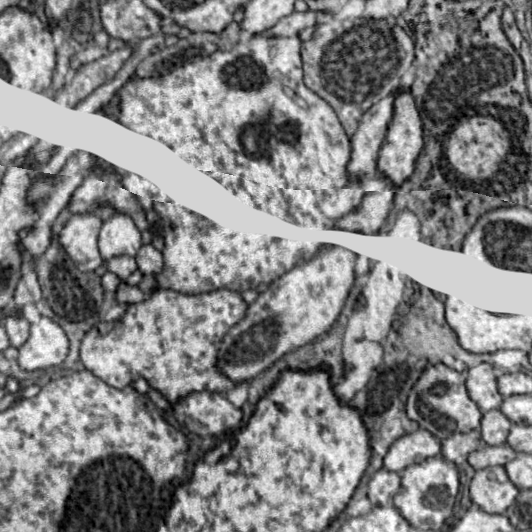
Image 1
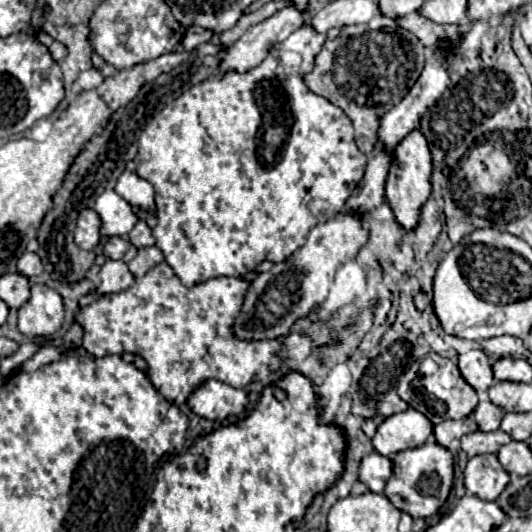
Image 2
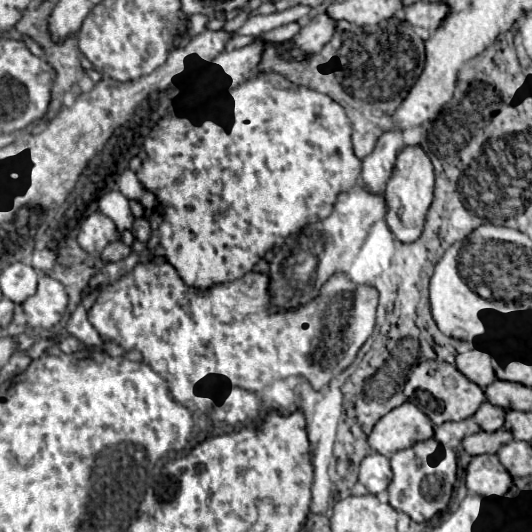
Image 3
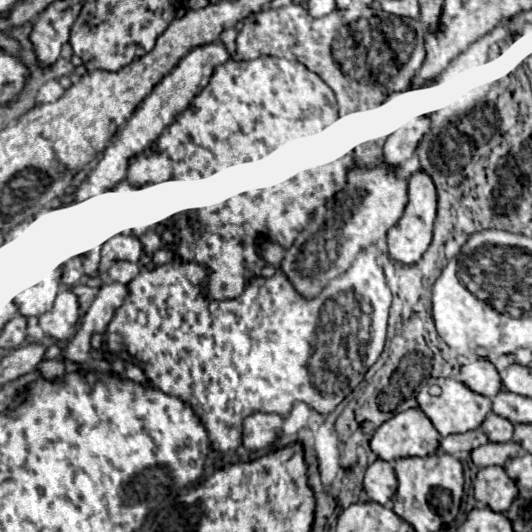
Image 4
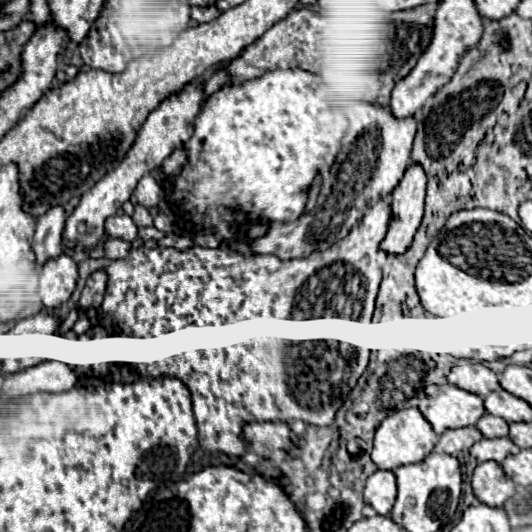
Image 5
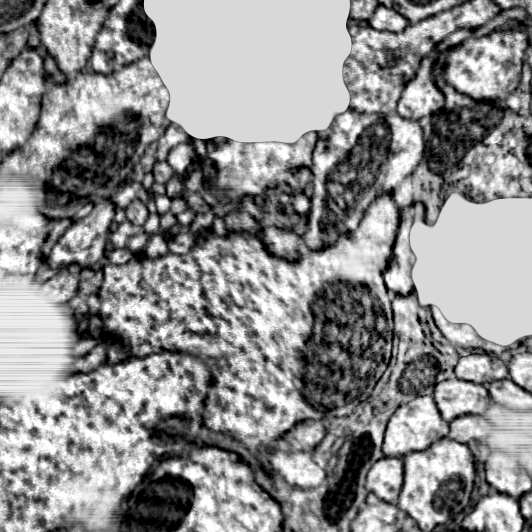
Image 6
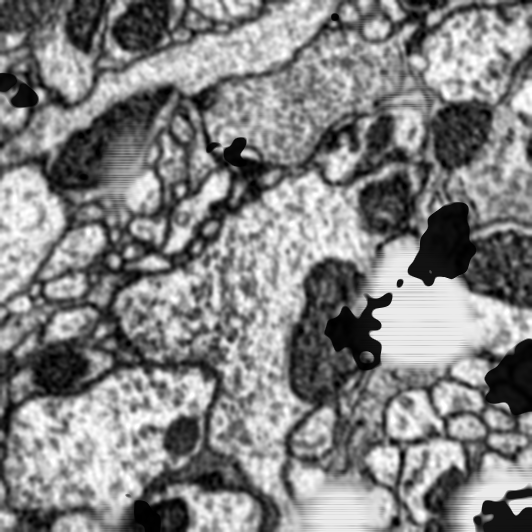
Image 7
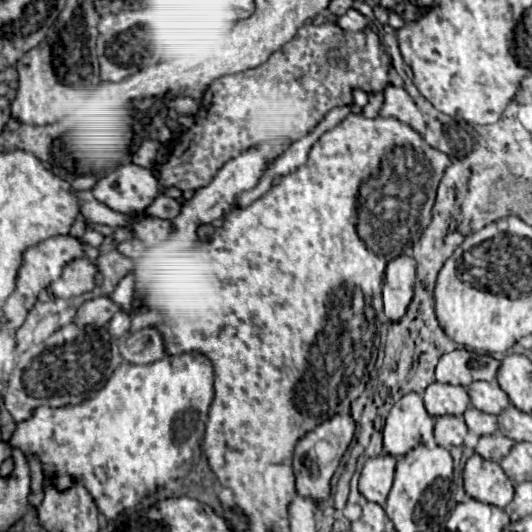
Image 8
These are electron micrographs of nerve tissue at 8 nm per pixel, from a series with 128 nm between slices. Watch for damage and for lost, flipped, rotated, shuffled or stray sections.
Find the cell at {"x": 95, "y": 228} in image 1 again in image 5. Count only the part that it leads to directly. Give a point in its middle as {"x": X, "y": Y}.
{"x": 125, "y": 228}

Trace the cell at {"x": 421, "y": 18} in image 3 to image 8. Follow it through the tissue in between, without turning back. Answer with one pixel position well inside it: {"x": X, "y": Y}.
{"x": 353, "y": 22}

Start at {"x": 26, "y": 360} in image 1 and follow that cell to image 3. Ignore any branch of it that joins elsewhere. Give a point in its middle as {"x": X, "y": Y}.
{"x": 46, "y": 309}

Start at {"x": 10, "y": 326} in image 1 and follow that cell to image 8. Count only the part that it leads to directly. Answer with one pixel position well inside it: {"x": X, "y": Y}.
{"x": 95, "y": 211}

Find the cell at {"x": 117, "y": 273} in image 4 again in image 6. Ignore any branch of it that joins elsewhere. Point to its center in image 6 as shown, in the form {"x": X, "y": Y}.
{"x": 120, "y": 257}

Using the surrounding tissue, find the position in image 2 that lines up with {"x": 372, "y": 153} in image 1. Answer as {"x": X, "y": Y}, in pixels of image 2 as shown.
{"x": 383, "y": 162}

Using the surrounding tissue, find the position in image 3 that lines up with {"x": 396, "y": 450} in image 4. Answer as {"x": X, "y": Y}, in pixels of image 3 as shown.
{"x": 392, "y": 442}

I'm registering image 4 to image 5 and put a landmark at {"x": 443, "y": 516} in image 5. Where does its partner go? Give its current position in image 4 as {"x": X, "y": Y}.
{"x": 447, "y": 516}

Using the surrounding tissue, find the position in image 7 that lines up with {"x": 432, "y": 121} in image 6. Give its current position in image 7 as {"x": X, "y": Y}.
{"x": 431, "y": 120}

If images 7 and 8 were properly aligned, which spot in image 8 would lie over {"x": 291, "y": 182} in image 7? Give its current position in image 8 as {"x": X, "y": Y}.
{"x": 292, "y": 192}

